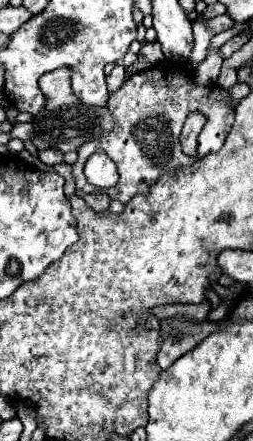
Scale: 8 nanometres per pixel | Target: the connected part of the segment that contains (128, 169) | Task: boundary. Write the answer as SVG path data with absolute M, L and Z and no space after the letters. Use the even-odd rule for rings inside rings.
M168 60L156 64L152 70L130 76L120 90L110 94L108 108L116 120L114 130L100 140L86 142L78 150L78 160L72 166L72 174L76 178L78 190L98 192L100 188L94 188L86 182L84 164L94 152L104 150L114 160L120 174L118 184L114 188L106 188L104 192L112 200L120 200L124 204L138 194L148 194L158 176L176 172L178 168L190 166L210 152L218 152L235 121L228 90L218 86L198 86L192 80L192 70L186 64L174 64ZM190 112L204 114L208 120L198 136L196 156L186 156L180 146L180 130Z

